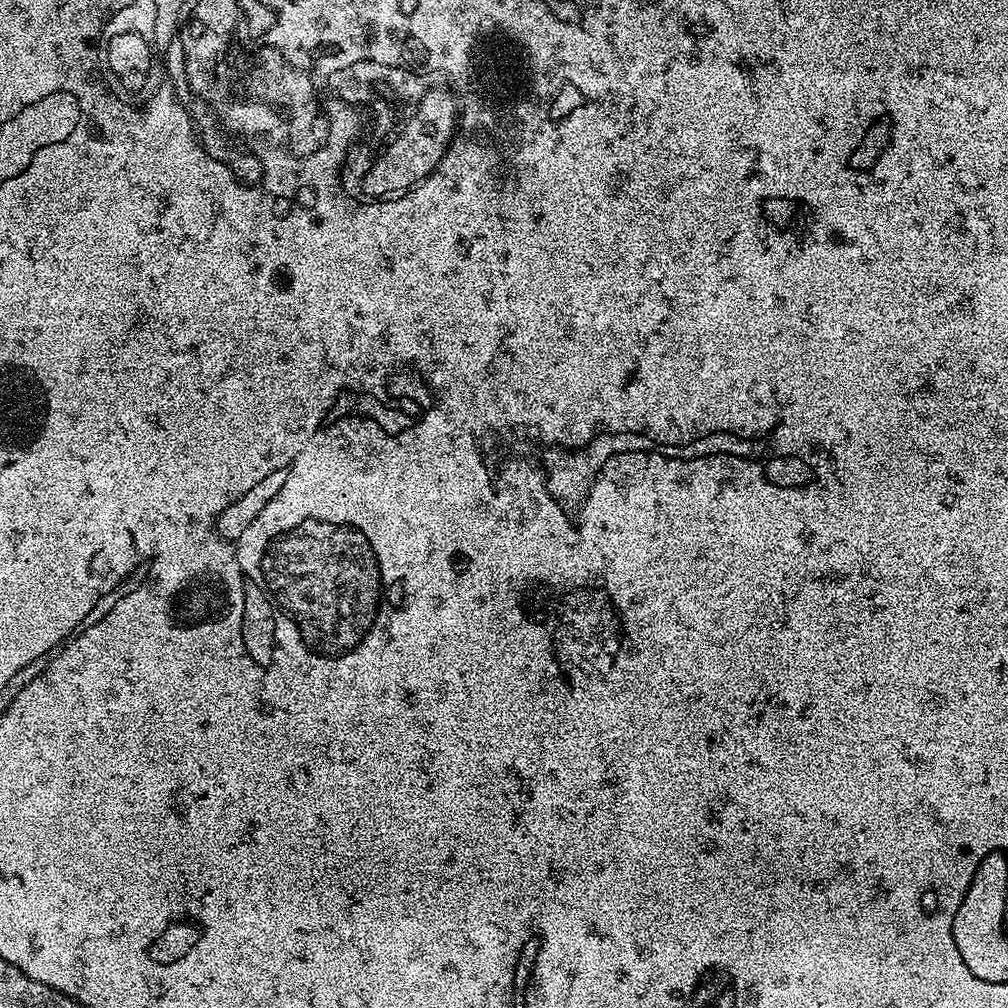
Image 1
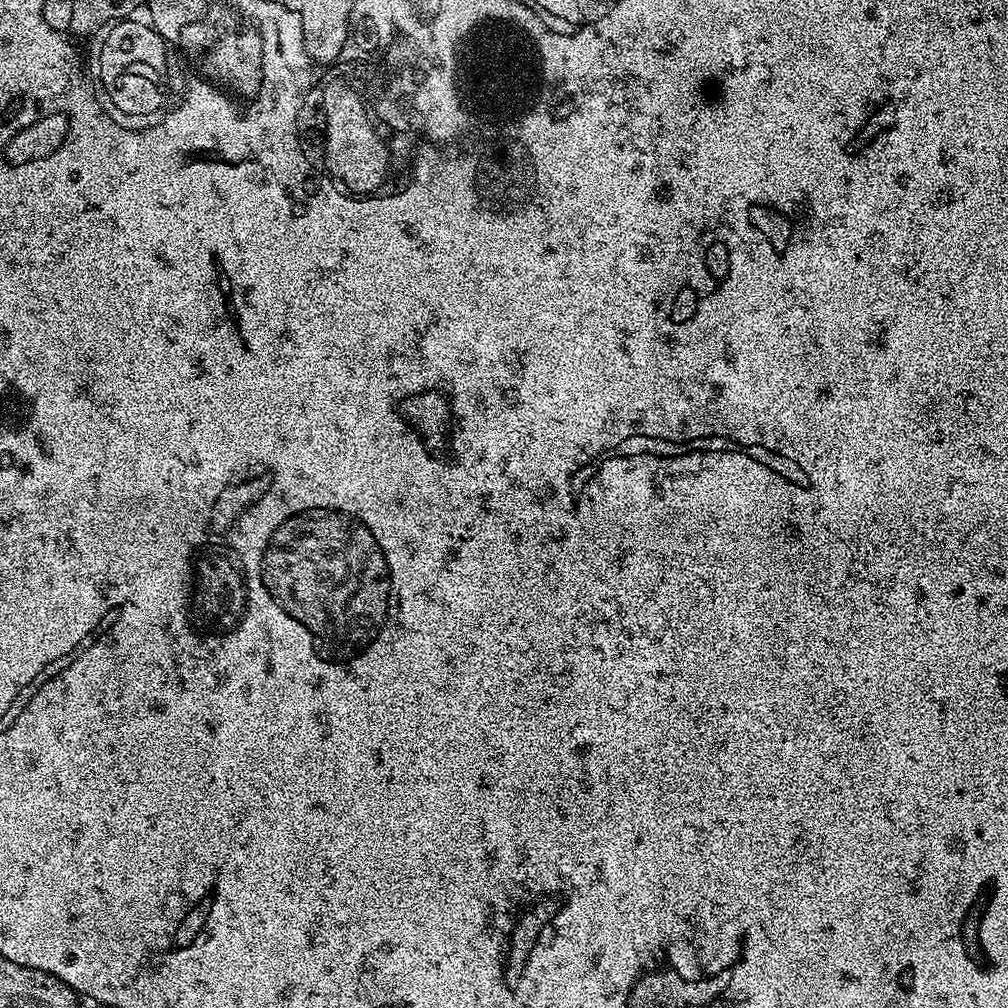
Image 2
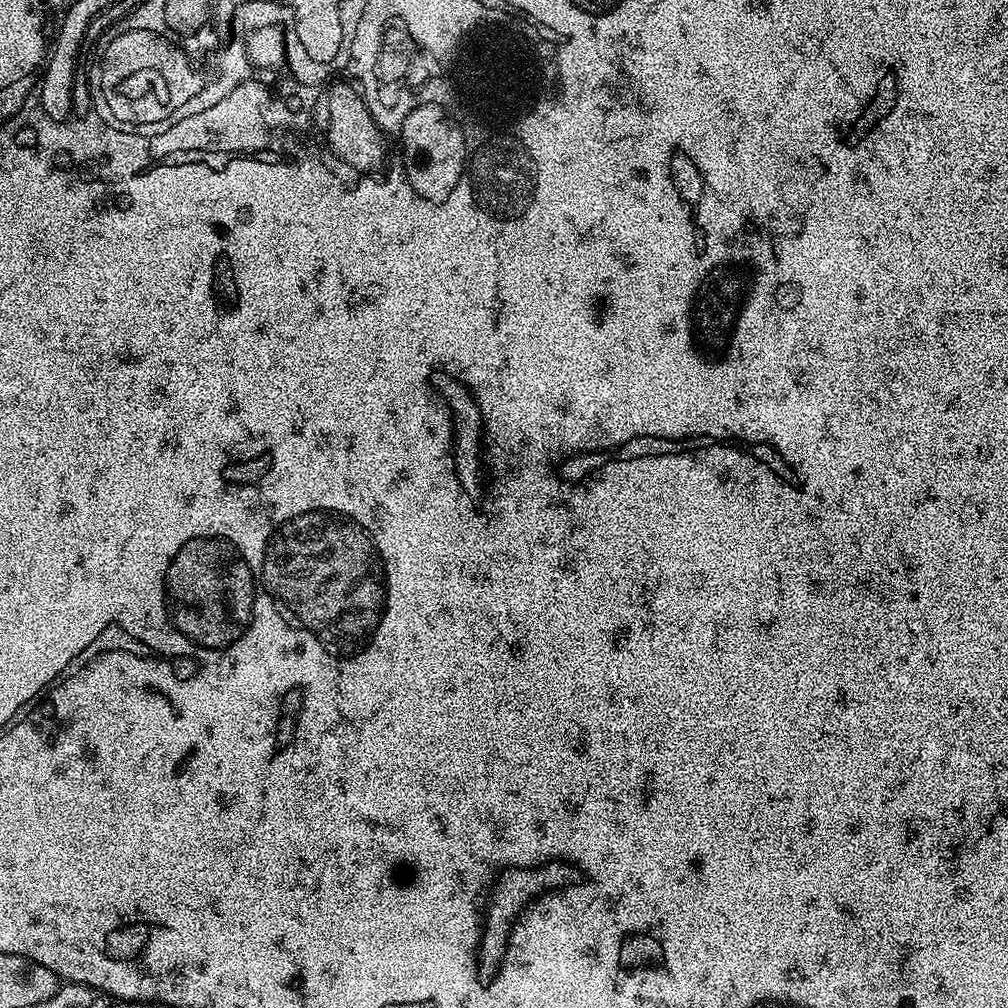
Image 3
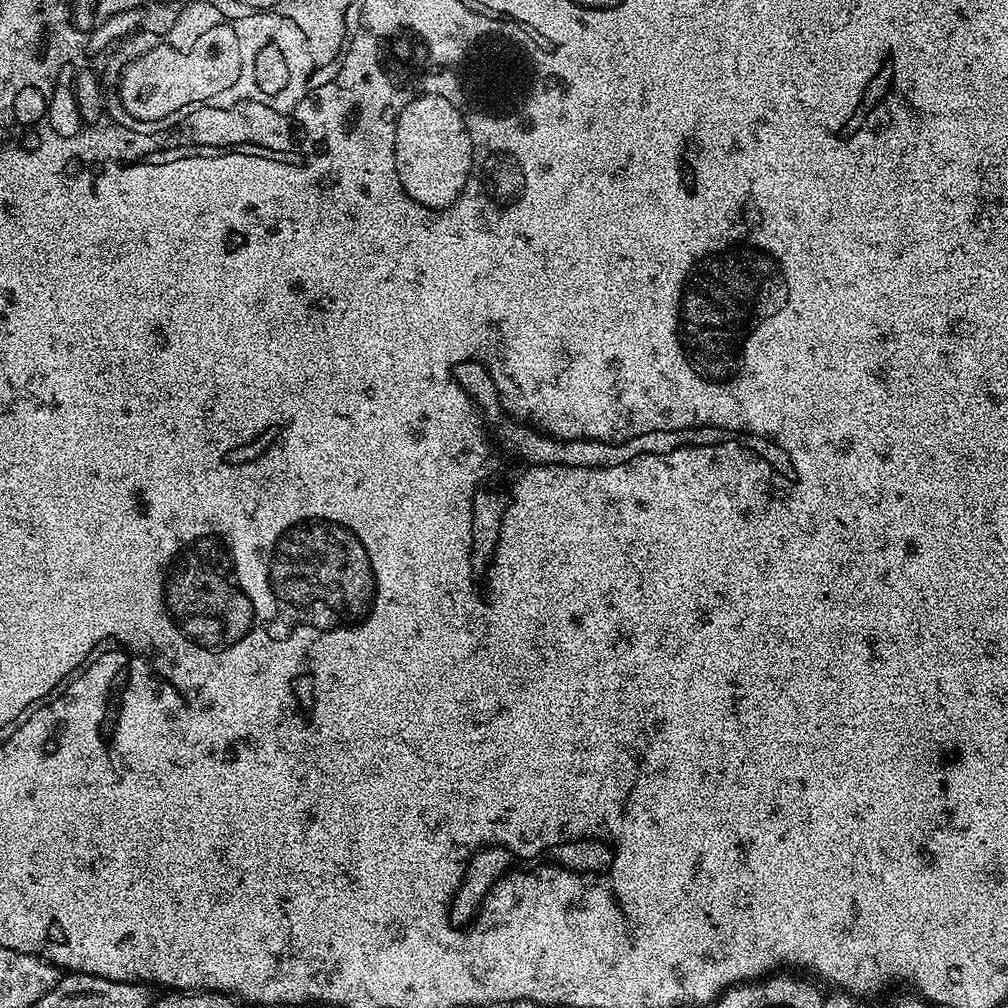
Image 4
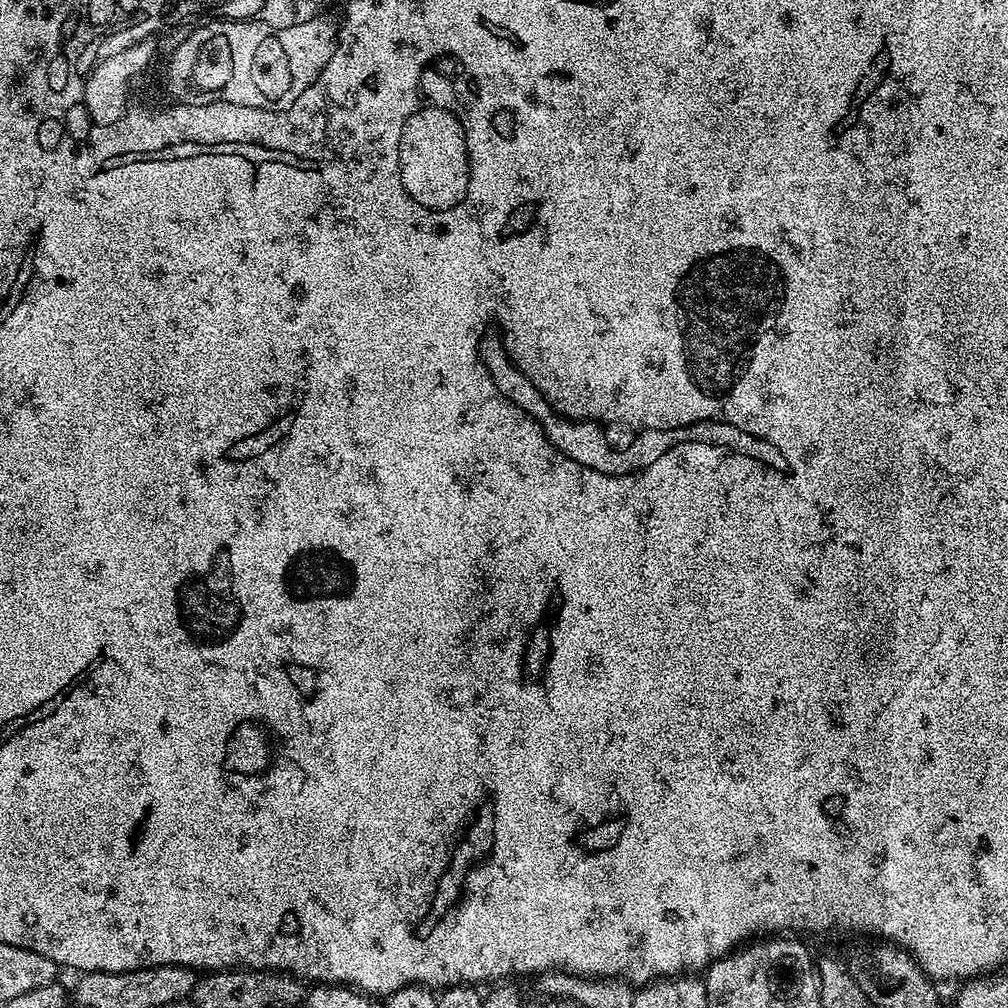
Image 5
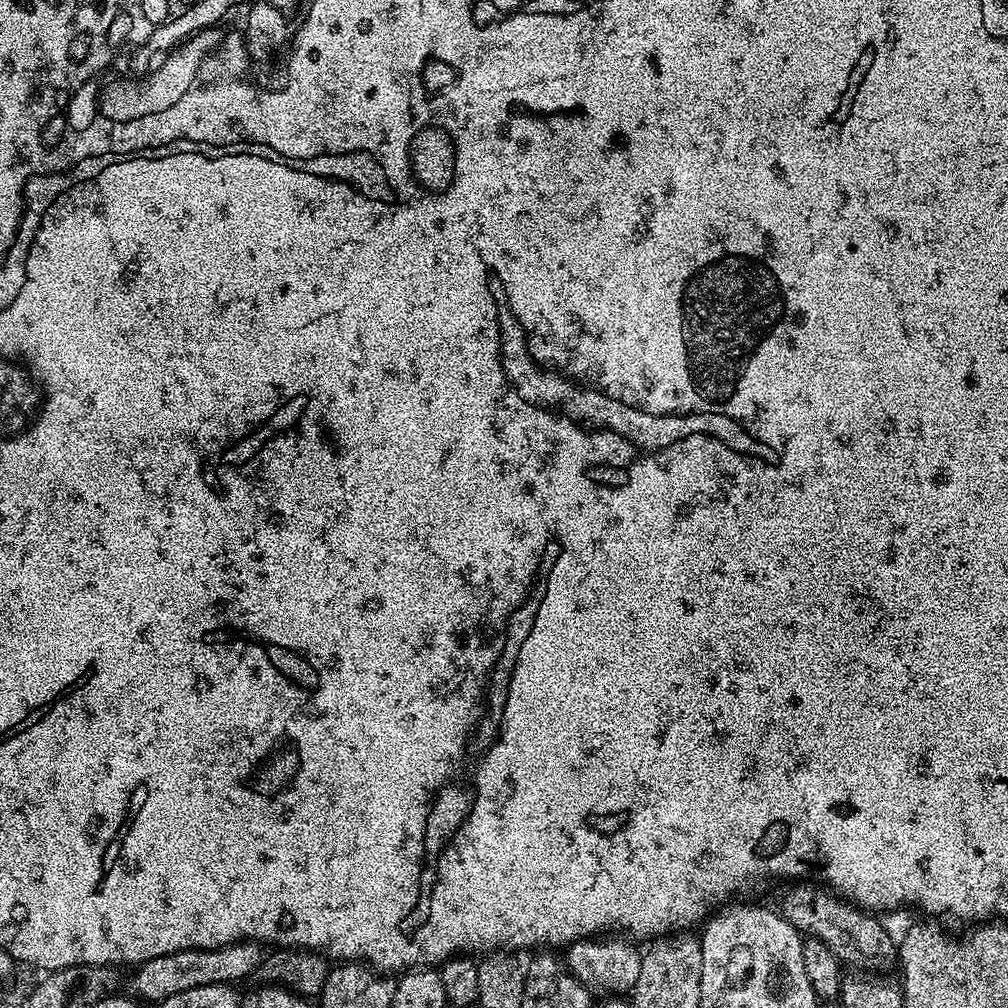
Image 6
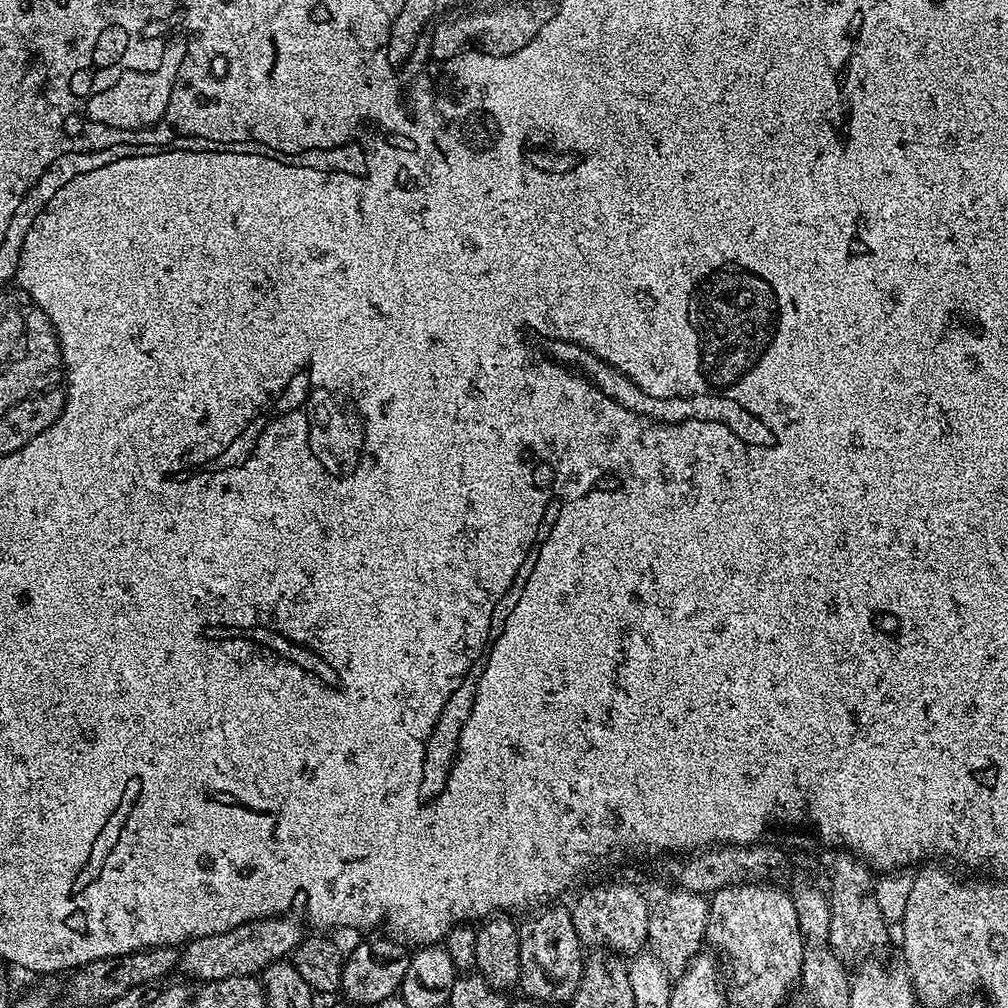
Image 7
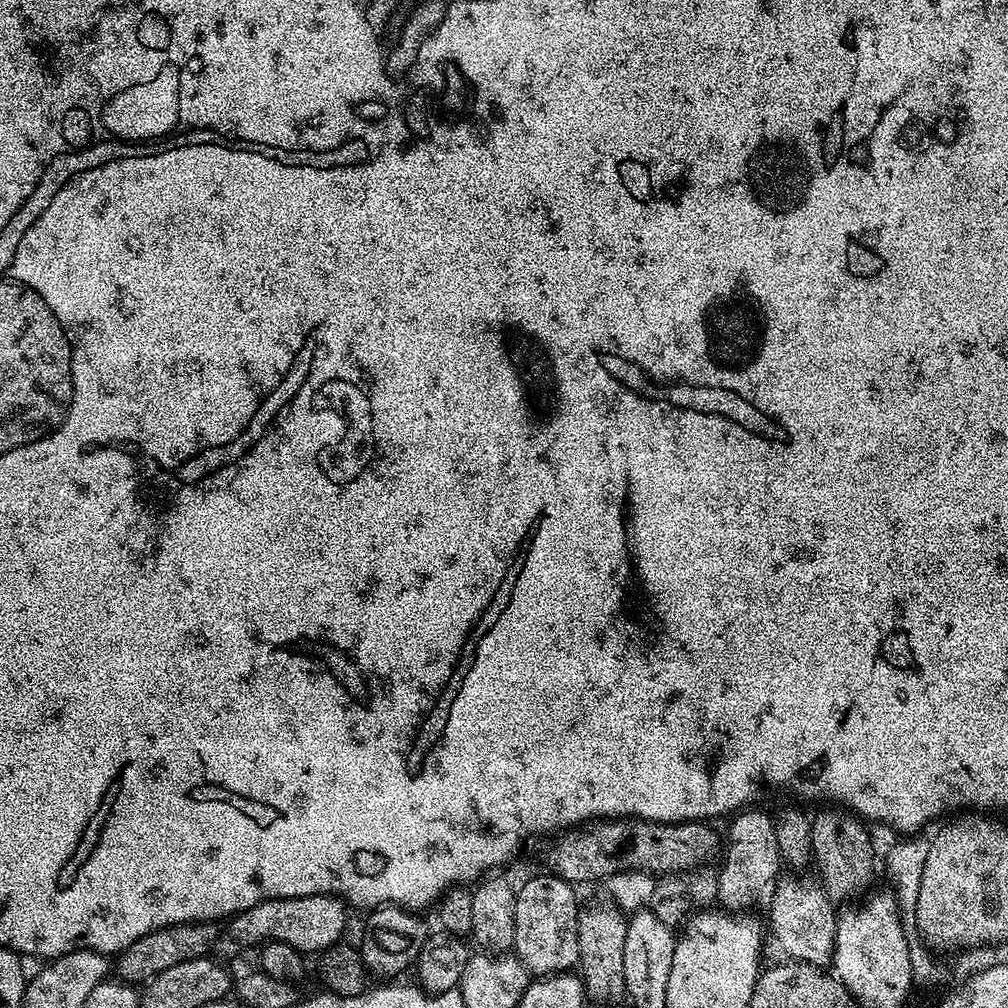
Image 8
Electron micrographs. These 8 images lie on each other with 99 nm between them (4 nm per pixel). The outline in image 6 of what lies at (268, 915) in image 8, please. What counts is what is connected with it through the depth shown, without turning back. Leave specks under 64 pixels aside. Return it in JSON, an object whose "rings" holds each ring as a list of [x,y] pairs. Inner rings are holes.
{"rings":[[[256,942],[228,944],[225,948],[195,948],[178,950],[169,956],[159,956],[139,965],[132,977],[127,977],[126,988],[137,1001],[153,1000],[159,1002],[173,994],[182,994],[185,990],[195,990],[197,986],[211,984],[235,985],[236,980],[244,980],[255,973],[256,967],[264,961],[265,949]]]}

